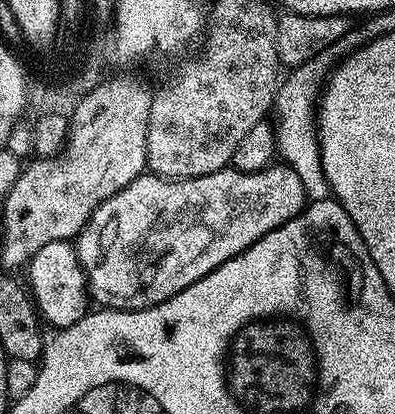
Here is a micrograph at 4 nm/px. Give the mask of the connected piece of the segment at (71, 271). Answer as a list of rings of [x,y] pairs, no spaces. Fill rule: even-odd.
[[[53,241],[40,247],[36,255],[32,255],[28,266],[30,281],[28,292],[40,314],[41,320],[55,325],[55,330],[65,331],[72,327],[88,312],[88,294],[86,291],[86,272],[78,258],[77,248],[70,241]]]

